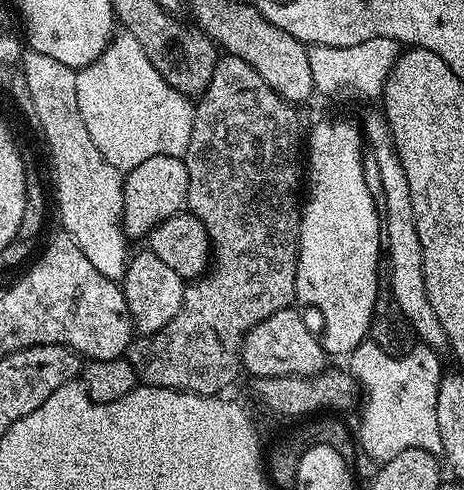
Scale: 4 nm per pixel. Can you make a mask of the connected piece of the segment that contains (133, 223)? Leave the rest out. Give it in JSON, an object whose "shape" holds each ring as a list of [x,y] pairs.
{"shape":[[[177,155],[148,157],[148,161],[125,172],[122,188],[124,189],[122,225],[131,240],[145,240],[150,231],[156,229],[156,225],[168,221],[168,217],[181,215],[187,210],[188,169],[185,162]]]}

